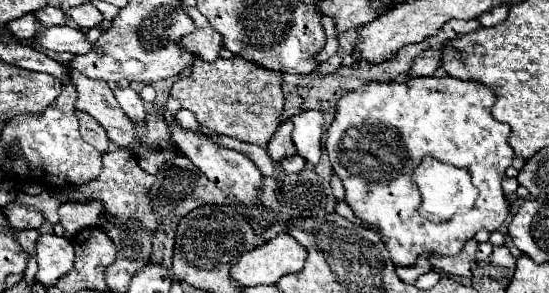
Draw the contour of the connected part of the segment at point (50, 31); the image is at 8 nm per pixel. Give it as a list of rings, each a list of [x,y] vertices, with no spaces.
[[[49,26],[41,36],[31,38],[31,44],[39,44],[49,52],[73,54],[87,54],[93,48],[81,30],[75,30],[71,26]]]

